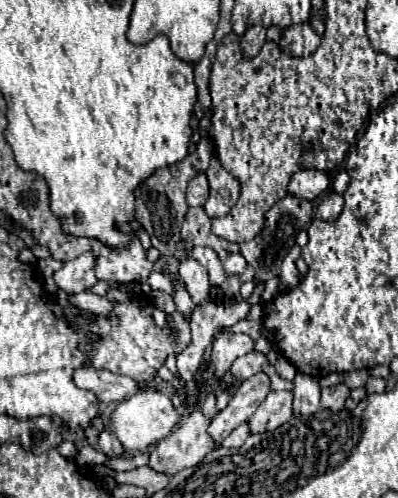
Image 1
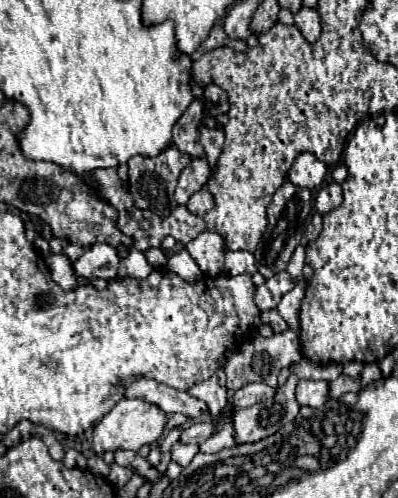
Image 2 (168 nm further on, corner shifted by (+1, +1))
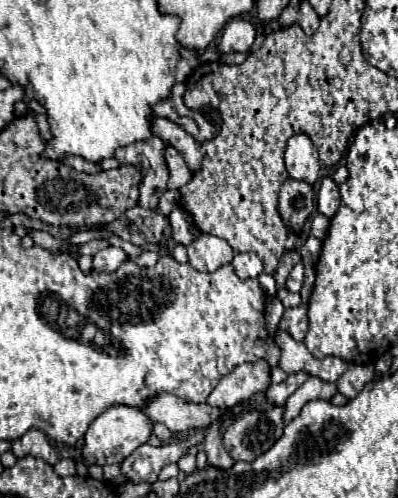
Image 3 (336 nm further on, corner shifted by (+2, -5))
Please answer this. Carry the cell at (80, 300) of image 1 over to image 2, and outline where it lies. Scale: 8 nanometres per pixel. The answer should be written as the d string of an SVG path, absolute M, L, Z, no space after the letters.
M50 253L46 257L46 265L50 267L52 279L62 287L62 289L74 289L78 285L74 273L72 273L72 261L64 253Z

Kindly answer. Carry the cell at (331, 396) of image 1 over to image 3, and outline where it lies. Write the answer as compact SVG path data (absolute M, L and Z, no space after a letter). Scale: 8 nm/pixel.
M349 365L349 369L337 379L337 391L347 399L353 399L369 381L373 381L373 365Z

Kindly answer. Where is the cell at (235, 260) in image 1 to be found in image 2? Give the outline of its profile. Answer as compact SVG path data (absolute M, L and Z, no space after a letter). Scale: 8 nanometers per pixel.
M228 251L226 253L226 273L230 273L230 275L256 273L254 255L248 251Z

